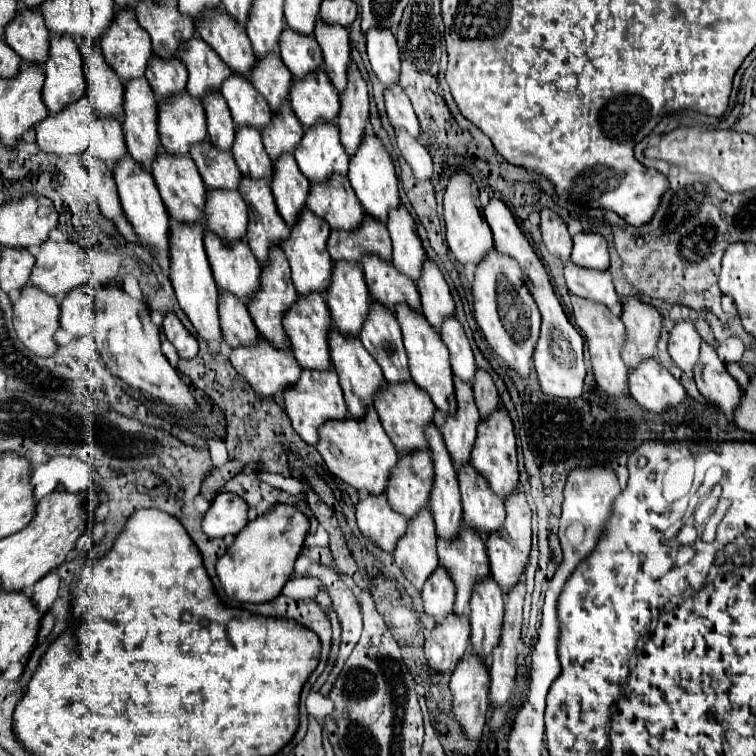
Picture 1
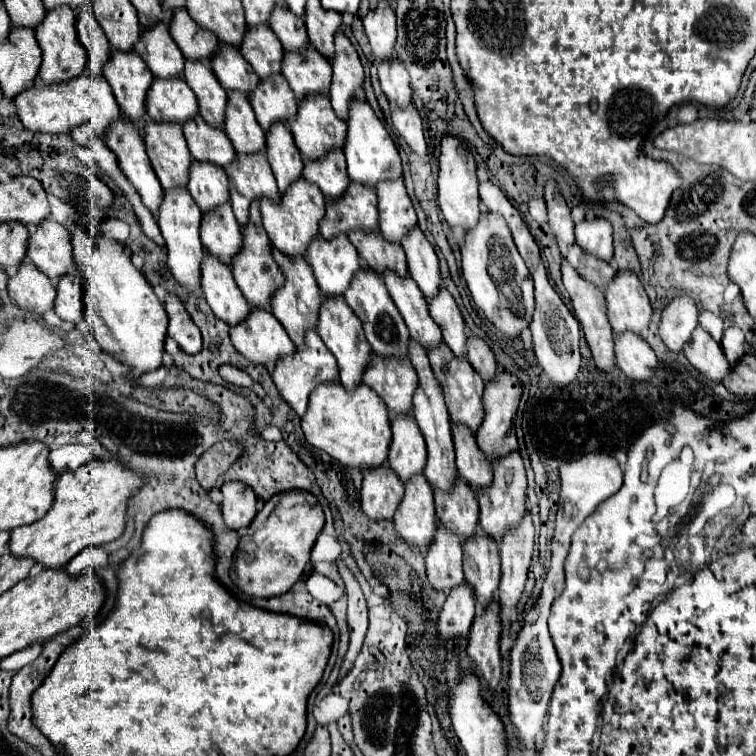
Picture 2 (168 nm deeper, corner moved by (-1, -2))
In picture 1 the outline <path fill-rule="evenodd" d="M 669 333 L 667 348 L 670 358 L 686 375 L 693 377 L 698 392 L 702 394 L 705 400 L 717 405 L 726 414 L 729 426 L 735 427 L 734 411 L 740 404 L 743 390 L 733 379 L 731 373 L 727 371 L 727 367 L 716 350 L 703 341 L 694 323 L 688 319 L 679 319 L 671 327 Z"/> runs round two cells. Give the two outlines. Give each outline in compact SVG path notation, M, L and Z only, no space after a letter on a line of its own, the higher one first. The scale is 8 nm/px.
M679 319L670 330L668 353L674 363L689 377L693 377L693 367L699 358L703 339L696 326L688 319Z
M704 341L693 367L693 380L705 400L717 405L726 414L729 426L735 427L734 411L740 404L743 390L727 371L716 350Z

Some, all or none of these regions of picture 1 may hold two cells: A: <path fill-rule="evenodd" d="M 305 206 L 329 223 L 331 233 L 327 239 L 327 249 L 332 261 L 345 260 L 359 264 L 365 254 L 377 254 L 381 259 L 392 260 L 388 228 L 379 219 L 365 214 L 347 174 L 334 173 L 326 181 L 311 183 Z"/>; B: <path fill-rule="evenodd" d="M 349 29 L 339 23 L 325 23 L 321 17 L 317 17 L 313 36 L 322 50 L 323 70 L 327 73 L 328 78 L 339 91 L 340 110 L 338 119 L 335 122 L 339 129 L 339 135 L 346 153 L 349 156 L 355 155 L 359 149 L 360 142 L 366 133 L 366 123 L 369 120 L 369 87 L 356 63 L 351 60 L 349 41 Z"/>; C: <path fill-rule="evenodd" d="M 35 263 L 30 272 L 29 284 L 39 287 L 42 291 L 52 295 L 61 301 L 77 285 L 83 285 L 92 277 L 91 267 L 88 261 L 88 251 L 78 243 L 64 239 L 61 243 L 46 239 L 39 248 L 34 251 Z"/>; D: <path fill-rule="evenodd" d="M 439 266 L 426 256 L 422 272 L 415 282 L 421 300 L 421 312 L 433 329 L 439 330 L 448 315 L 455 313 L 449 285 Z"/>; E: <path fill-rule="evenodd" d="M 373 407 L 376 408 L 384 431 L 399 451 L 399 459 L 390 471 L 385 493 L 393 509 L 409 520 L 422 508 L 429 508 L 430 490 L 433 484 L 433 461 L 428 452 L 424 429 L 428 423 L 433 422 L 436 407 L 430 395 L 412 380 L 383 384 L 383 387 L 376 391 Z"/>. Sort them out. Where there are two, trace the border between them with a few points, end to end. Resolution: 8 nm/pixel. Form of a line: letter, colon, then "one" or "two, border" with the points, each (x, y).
A: two, border (364, 213), (361, 223), (355, 229), (331, 230)
B: two, border (351, 60), (346, 67), (345, 85), (339, 92)
C: one
D: one
E: two, border (427, 450), (419, 448), (399, 454)

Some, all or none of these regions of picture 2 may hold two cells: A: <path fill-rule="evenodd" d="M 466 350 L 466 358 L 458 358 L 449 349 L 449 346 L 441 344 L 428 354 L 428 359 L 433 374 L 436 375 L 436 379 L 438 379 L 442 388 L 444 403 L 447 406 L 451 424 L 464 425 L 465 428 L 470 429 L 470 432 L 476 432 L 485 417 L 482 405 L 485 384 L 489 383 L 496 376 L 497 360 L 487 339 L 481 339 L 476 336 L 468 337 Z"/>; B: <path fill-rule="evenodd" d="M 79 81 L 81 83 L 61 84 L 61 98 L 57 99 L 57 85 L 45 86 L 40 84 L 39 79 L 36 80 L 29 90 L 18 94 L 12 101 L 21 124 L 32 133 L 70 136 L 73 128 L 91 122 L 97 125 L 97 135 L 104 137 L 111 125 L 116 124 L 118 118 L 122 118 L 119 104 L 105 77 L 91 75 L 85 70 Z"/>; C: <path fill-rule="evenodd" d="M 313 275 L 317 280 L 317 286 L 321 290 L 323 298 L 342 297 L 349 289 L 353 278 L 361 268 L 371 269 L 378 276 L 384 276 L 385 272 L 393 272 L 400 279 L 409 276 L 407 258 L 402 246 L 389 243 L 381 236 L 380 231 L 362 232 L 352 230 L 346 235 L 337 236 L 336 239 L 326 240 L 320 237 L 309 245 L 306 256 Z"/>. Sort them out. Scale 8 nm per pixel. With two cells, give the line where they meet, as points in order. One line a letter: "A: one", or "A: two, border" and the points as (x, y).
A: two, border (466, 357), (472, 368), (485, 383)
B: one
C: two, border (346, 235), (356, 251), (363, 266)

